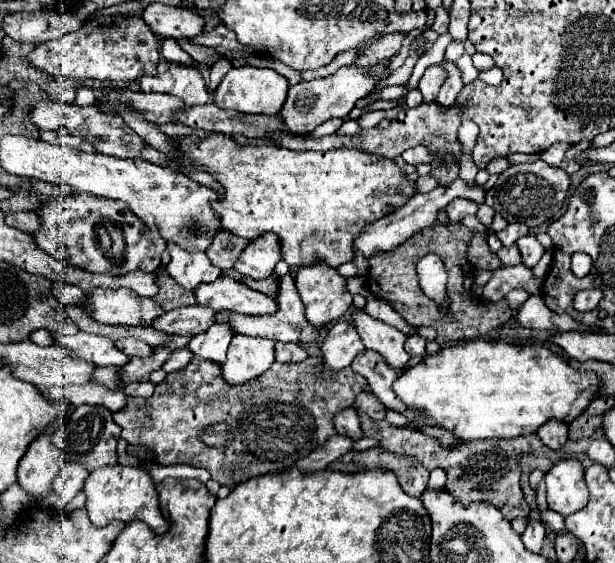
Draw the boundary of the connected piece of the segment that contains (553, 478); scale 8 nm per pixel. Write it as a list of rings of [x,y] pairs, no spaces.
[[[577,459],[559,461],[545,473],[547,505],[551,511],[567,517],[587,505],[589,491],[583,479],[583,463]]]

